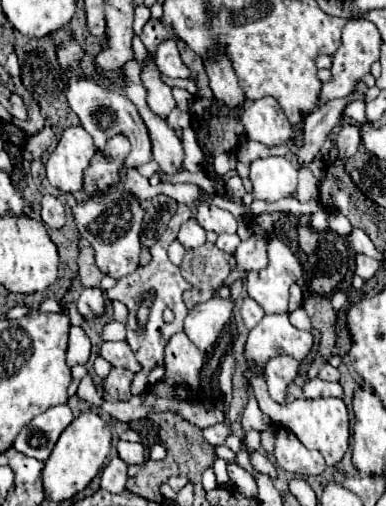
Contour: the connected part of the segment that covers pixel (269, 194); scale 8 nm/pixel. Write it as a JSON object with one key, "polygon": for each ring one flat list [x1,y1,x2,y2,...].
{"polygon":[[279,155,255,159,251,163,249,179,253,183,253,193,243,199,245,205,249,205,253,199,277,201,281,197,289,197,291,191,297,189,297,169,287,157]]}

